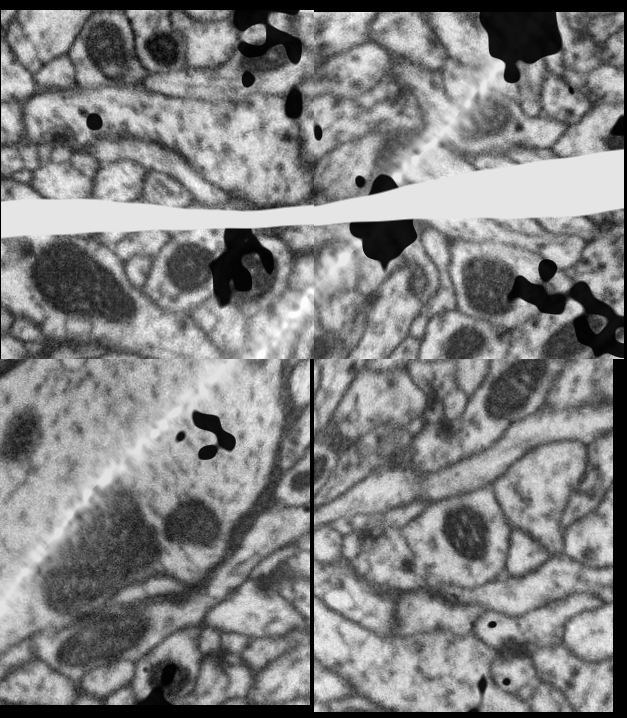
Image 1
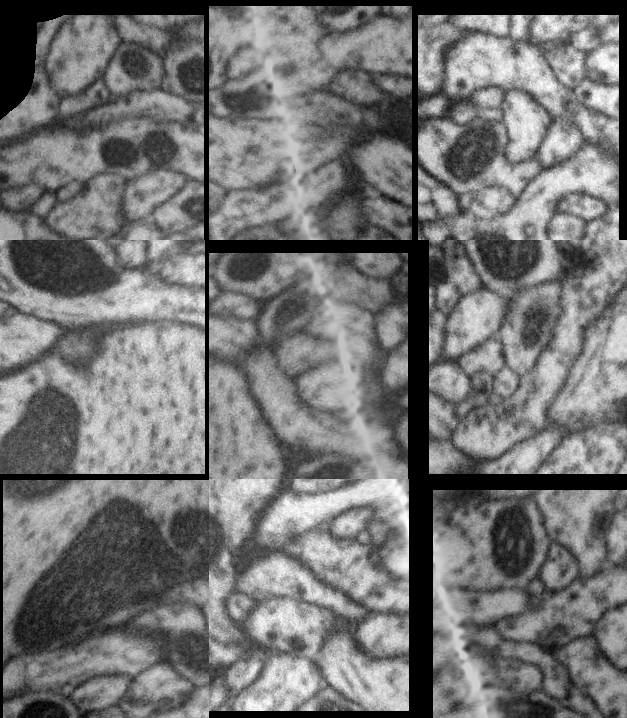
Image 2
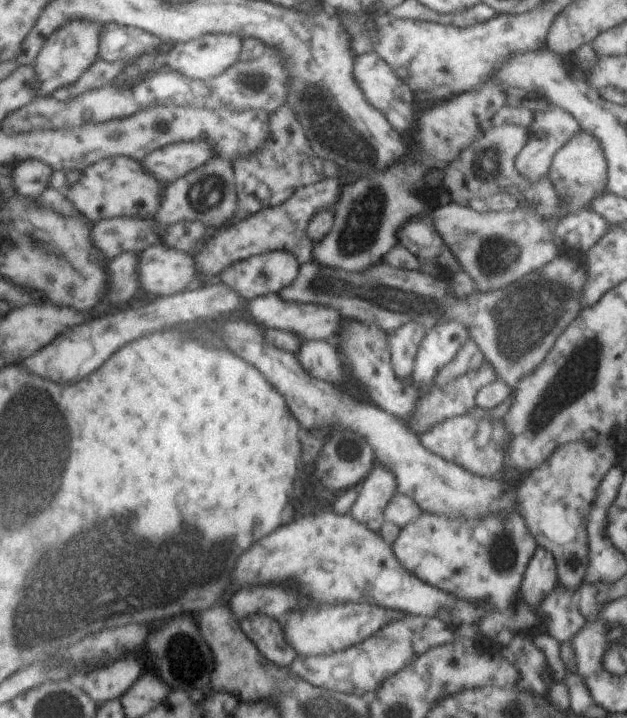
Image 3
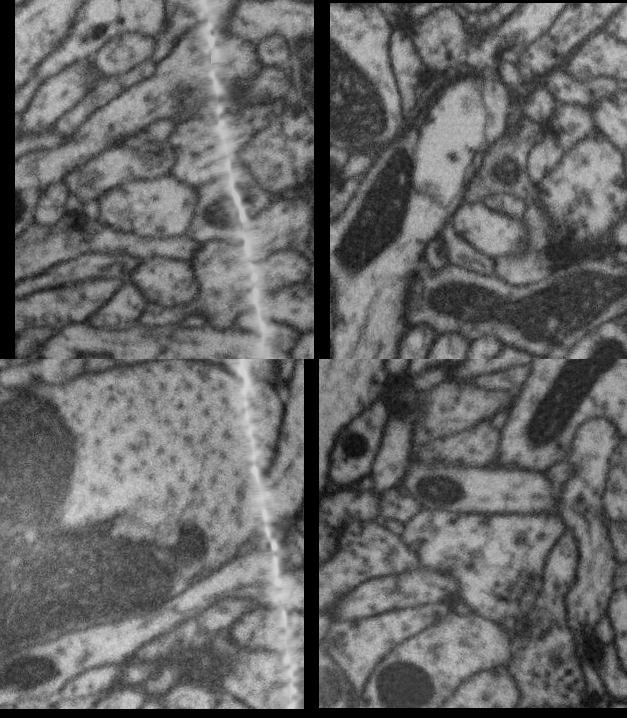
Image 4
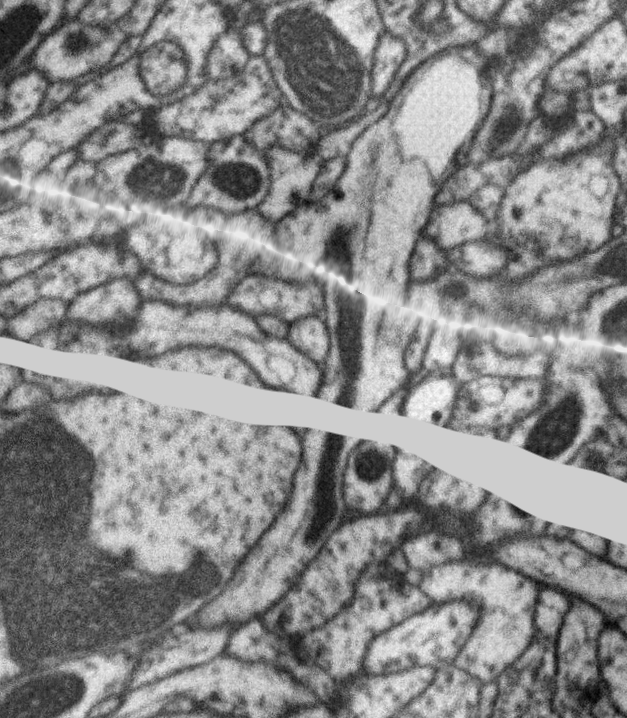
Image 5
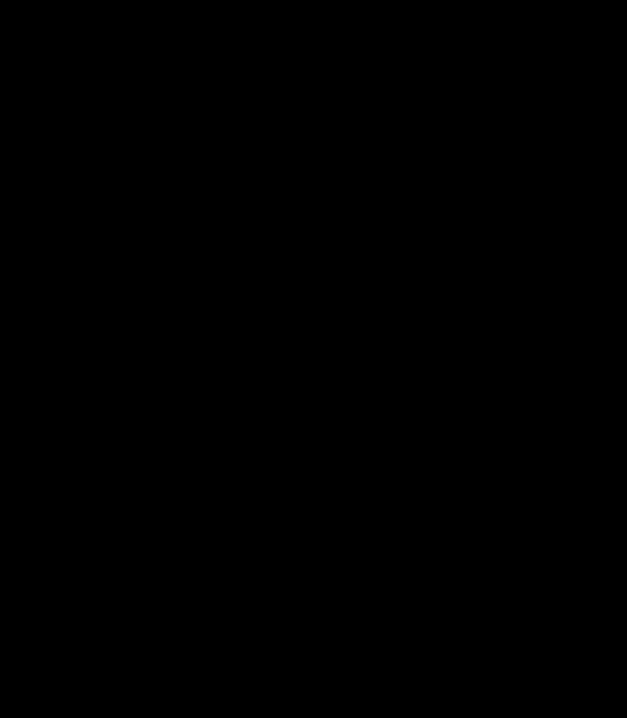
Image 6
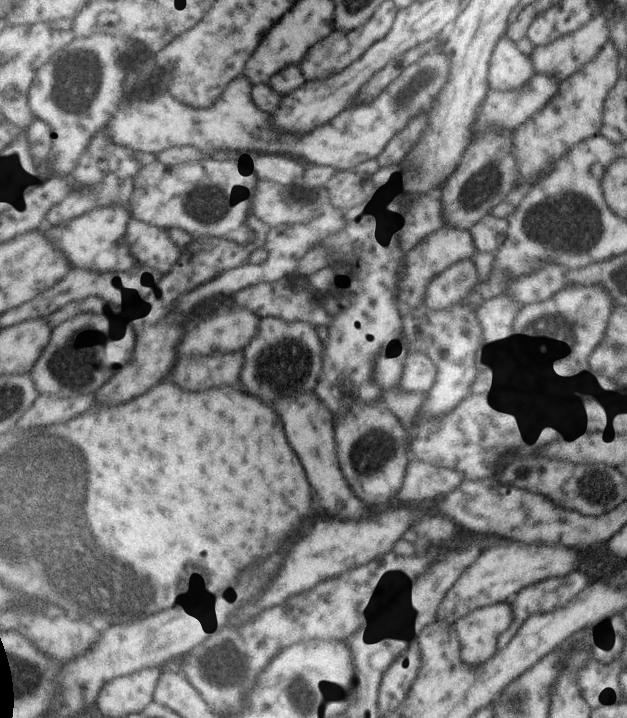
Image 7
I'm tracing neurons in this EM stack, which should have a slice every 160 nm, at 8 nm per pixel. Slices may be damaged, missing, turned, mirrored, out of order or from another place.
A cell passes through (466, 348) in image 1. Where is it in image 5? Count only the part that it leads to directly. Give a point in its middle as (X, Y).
(443, 345)

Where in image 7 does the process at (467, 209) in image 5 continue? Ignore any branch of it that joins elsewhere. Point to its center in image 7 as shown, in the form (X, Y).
(447, 246)

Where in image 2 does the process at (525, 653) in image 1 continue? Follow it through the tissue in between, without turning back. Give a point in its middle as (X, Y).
(572, 613)

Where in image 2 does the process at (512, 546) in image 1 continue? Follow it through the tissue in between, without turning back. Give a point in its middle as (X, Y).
(563, 569)

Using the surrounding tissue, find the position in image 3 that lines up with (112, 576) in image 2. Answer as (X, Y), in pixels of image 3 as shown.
(109, 571)

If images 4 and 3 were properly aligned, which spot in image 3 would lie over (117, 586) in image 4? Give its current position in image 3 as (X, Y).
(130, 588)

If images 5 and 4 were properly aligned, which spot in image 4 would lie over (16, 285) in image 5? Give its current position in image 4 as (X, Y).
(19, 311)

